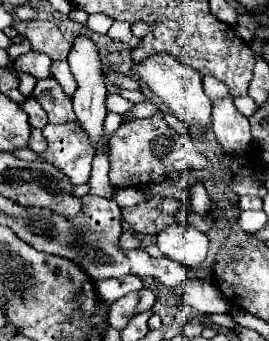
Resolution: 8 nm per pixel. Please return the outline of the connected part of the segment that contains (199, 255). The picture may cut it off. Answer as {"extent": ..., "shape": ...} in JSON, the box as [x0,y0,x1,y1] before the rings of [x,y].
{"extent":[157,223,209,269],"shape":[[[173,223],[157,235],[157,247],[165,257],[179,261],[187,269],[197,269],[207,257],[209,239],[193,225]]]}

